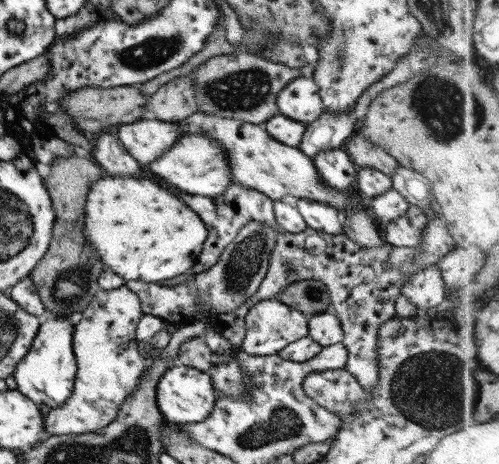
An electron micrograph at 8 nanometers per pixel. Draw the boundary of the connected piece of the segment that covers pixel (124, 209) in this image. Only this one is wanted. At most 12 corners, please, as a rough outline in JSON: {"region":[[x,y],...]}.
{"region":[[103,175],[83,237],[104,269],[191,271],[207,229],[154,176]]}

